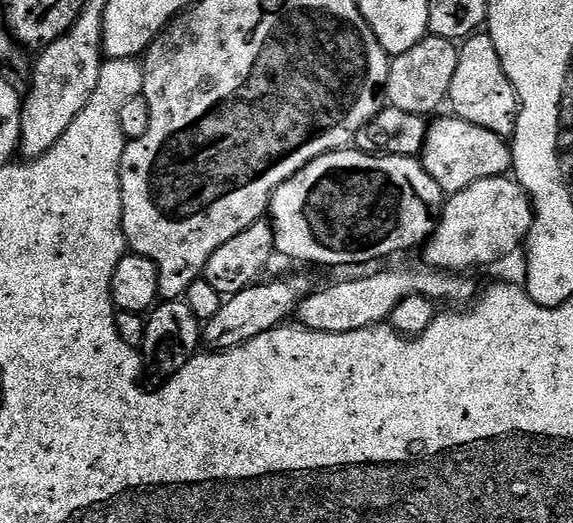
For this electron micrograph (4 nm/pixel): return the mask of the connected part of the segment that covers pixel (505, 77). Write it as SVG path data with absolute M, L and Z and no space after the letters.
M476 34L462 41L457 70L453 73L449 108L460 120L473 126L493 130L493 134L504 138L514 136L519 117L519 99L513 82L509 82L509 74L505 74L505 66L501 66L497 46L493 46L490 36Z

